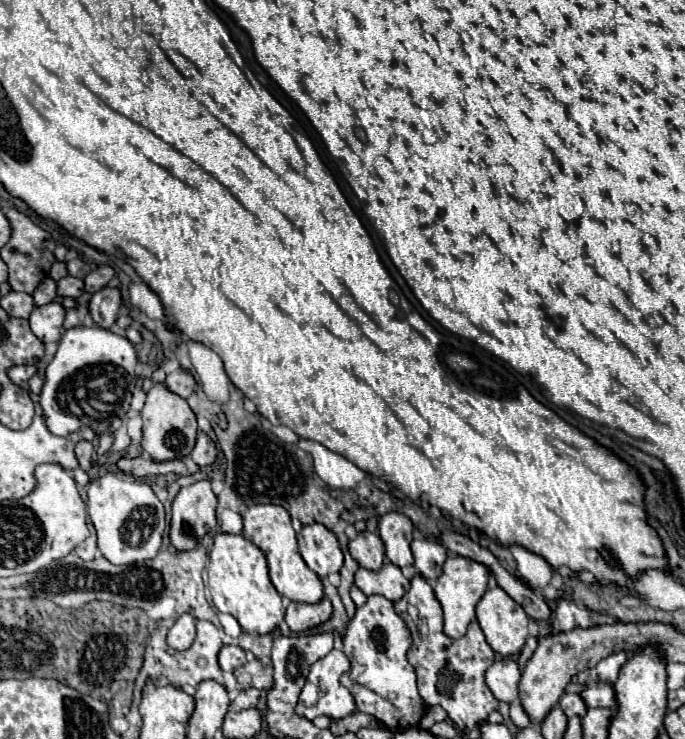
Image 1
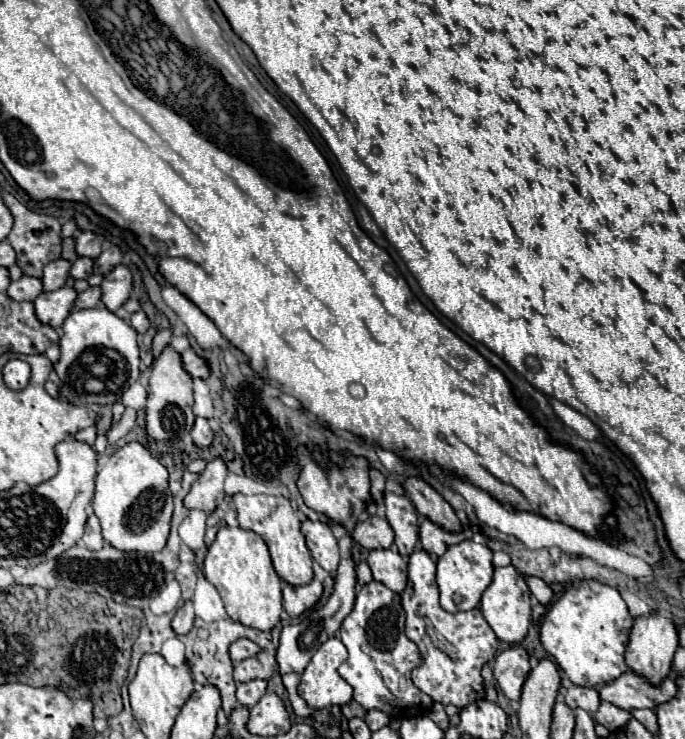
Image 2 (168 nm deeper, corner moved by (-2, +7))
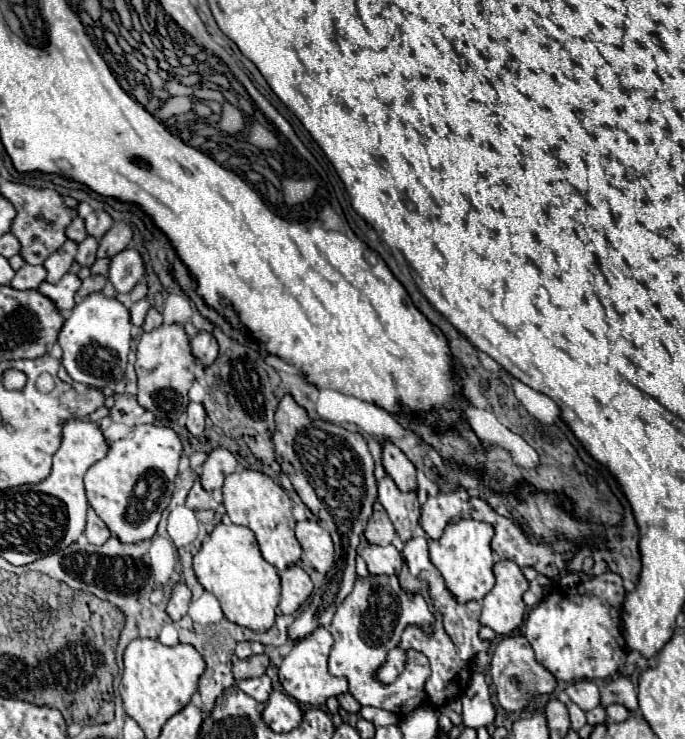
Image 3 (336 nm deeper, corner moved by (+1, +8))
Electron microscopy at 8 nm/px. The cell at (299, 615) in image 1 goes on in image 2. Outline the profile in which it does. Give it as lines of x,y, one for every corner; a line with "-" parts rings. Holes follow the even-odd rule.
312,579
310,583
306,585
288,585
284,583
282,585
282,605
284,605
284,611
290,615
290,617
298,617
302,615
306,609
310,609
318,599
322,597
322,583

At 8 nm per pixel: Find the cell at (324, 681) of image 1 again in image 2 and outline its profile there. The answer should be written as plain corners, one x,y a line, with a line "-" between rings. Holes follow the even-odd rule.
330,637
310,659
298,685
298,695
308,707
324,709
344,705
352,699
352,687
338,675
338,667
346,661
346,647
338,637

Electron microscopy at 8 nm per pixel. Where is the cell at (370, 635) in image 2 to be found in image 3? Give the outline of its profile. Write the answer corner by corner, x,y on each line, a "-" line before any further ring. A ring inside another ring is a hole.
367,576
357,578
353,592
339,606
331,634
335,638
335,646
329,658
329,672
333,676
343,676
349,682
349,692
361,706
385,708
397,716
405,716
411,710
419,708
425,702
423,684
429,678
429,662
423,654
409,650
405,670
397,676
395,682
383,684
377,682
377,670
387,662
387,652
399,646
401,634
409,624
429,624
433,620
427,602
421,594
417,598
409,598
401,586
397,576

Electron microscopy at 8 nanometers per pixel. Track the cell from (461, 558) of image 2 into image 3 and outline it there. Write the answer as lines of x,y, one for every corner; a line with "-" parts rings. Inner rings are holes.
459,520
455,524
449,524
439,540
435,542
429,540
431,562
441,572
447,590
455,596
459,604
471,600
481,602
495,584
491,546
489,546
491,538
493,538
493,528
489,524
477,520

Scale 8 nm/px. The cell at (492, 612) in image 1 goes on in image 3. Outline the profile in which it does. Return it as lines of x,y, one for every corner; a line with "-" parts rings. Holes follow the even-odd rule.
511,560
495,564
495,586
483,598
481,624
493,628
501,636
509,636
523,624
525,602
523,592
529,588
519,566

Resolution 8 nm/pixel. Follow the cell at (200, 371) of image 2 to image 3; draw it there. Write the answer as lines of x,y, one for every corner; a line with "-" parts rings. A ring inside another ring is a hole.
199,332
199,334
191,340
191,352
193,352
195,360
197,360
201,366
205,366
205,368
209,368
209,366
215,362
217,350
219,350
219,346
217,346
215,338
213,338
211,334
207,334
207,332

